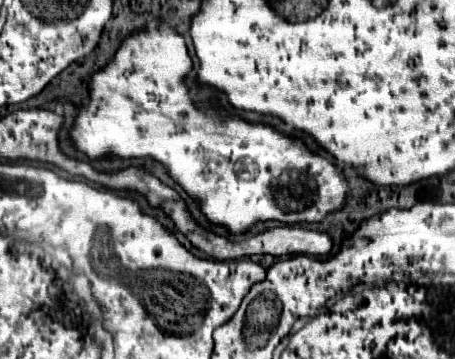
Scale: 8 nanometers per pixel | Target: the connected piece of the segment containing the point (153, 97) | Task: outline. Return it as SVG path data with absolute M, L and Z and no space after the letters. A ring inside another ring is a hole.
M152 20L152 22L146 26L146 30L140 30L140 32L136 32L136 34L132 34L130 38L126 38L126 40L122 42L122 46L118 48L114 60L112 60L106 68L98 70L98 72L92 76L92 80L90 80L90 94L96 94L98 100L94 102L94 98L90 96L90 102L88 102L86 106L82 106L80 112L78 112L78 116L76 116L74 128L70 130L70 136L72 136L72 140L76 142L76 148L78 148L80 152L84 152L84 154L86 154L88 158L92 158L92 160L94 160L94 158L102 158L104 154L116 154L116 156L122 156L122 158L146 158L146 156L150 156L150 158L160 160L160 162L170 170L170 176L172 176L190 196L202 200L202 210L204 210L204 214L208 216L208 220L212 220L214 224L222 224L222 226L230 228L230 232L234 232L234 234L246 232L252 224L256 224L256 222L260 222L260 220L262 220L262 222L276 220L276 222L284 222L284 224L320 222L328 212L334 212L334 210L340 210L340 208L342 208L344 196L346 196L346 192L348 192L348 186L344 184L344 178L342 178L338 166L334 166L332 162L328 162L328 160L324 160L324 158L312 154L310 150L306 150L306 146L304 146L302 140L292 138L292 136L284 136L284 134L272 130L272 128L266 126L266 124L248 124L248 122L244 122L244 120L240 120L240 118L230 118L230 116L226 116L226 112L216 112L216 116L214 116L214 110L210 110L210 112L200 112L200 110L196 108L196 104L192 102L192 98L188 96L188 88L186 88L184 82L182 82L182 78L184 78L190 70L192 70L192 60L190 60L190 56L188 56L184 38L182 38L180 34L176 34L170 26L164 26L160 20Z

